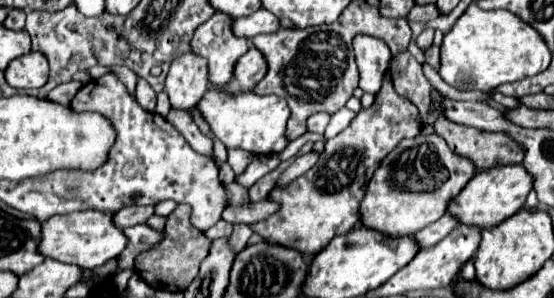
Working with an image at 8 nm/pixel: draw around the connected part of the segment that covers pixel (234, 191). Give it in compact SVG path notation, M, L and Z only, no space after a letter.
M237 182L225 185L228 206L240 206L250 202L248 190L239 185Z

